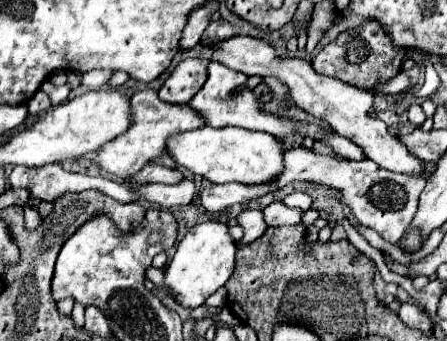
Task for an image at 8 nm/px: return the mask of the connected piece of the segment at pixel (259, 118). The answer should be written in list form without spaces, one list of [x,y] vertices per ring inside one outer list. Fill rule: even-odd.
[[[211,62],[209,68],[207,68],[207,82],[203,84],[203,88],[189,100],[189,106],[203,118],[203,122],[207,122],[209,126],[213,128],[225,128],[225,126],[239,126],[239,128],[247,128],[247,130],[261,130],[261,132],[267,132],[267,134],[273,134],[273,136],[287,136],[291,132],[299,132],[301,136],[311,136],[315,140],[321,140],[323,144],[329,144],[339,156],[343,158],[349,158],[349,160],[361,160],[365,158],[363,150],[353,144],[349,138],[343,138],[343,136],[337,136],[335,130],[327,130],[323,132],[319,126],[315,124],[307,124],[307,122],[295,122],[291,118],[281,118],[281,116],[273,116],[273,114],[265,114],[257,102],[257,98],[253,96],[251,90],[241,90],[241,92],[235,92],[237,86],[245,84],[247,76],[241,74],[241,72],[235,72],[235,70],[229,70],[227,66],[219,64],[219,62]]]

